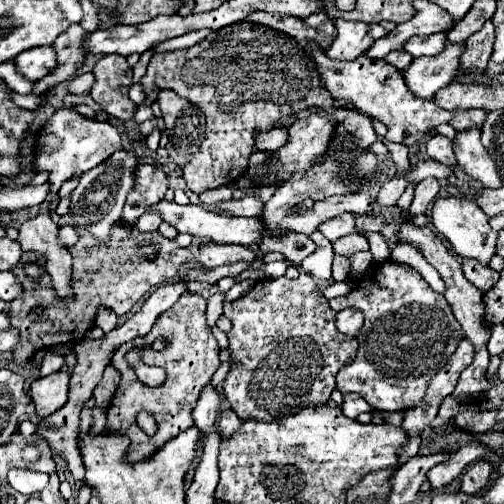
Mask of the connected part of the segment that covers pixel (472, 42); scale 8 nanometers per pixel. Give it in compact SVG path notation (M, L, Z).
M486 20L484 26L480 28L480 32L474 32L464 42L464 52L460 56L460 68L484 70L490 60L490 54L492 54L494 36L496 36L496 28L494 28L492 20Z

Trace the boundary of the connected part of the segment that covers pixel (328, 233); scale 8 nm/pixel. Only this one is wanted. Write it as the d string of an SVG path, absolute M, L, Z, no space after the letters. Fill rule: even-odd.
M332 218L332 220L326 220L324 224L320 224L318 228L330 242L338 240L340 236L344 236L344 232L348 232L348 224L340 224L340 220Z

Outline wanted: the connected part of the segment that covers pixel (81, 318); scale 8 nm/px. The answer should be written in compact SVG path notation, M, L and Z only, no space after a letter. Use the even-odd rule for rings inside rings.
M120 222L110 232L110 242L102 244L92 238L84 228L78 228L80 240L76 246L70 248L74 256L74 272L72 272L72 288L74 300L58 298L52 290L50 280L20 280L24 294L10 304L10 322L14 328L20 330L20 342L14 346L14 360L18 364L28 362L36 350L52 348L62 344L76 344L82 340L86 330L94 326L94 314L98 306L110 306L118 316L126 314L146 292L172 280L178 268L184 262L196 262L204 268L216 268L224 264L236 262L252 262L254 250L236 244L190 244L188 248L178 248L174 240L162 238L162 254L154 260L146 260L138 250L146 244L152 244L154 236L146 232L138 232L134 226L122 226Z

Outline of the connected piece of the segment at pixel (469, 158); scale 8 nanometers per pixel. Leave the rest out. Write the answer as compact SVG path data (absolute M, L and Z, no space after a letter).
M478 128L456 134L454 154L456 154L456 168L464 170L472 180L480 182L484 188L500 188L502 186L496 166L480 142Z

